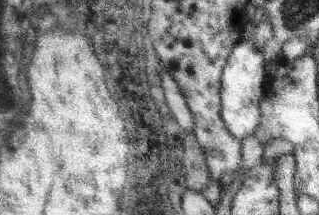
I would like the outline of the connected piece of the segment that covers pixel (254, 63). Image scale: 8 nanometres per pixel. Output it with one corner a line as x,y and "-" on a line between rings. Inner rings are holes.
242,39
231,49
224,64
220,90
220,118
226,123
230,134
240,141
252,136
258,128
265,81
265,63
261,50
256,49
250,40

